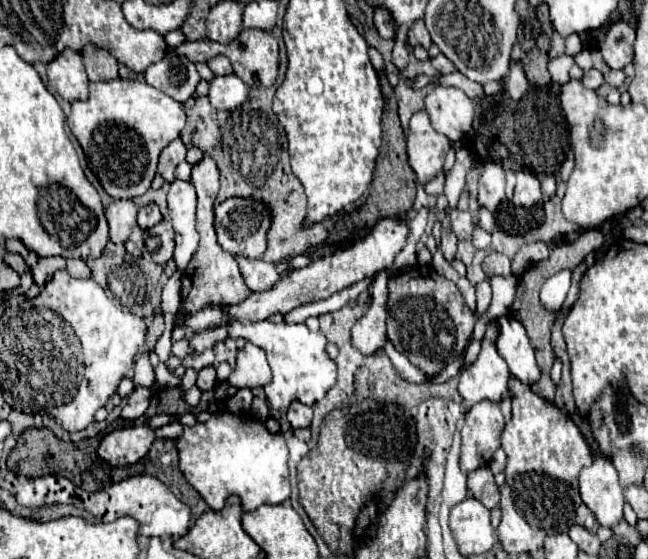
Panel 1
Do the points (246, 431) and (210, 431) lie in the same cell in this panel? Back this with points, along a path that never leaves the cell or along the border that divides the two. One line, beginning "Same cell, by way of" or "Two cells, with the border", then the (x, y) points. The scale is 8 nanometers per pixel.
Same cell, by way of (228, 430)

